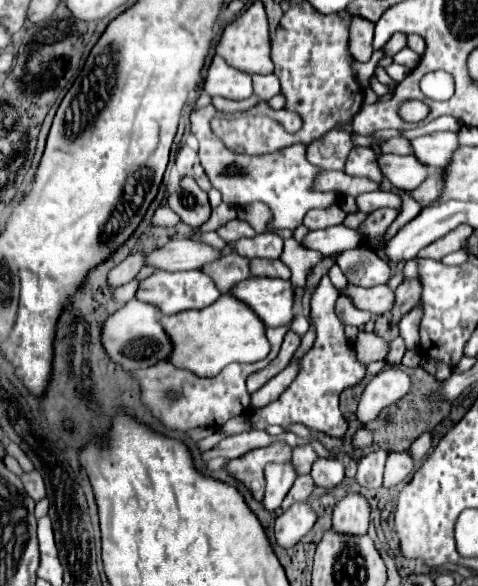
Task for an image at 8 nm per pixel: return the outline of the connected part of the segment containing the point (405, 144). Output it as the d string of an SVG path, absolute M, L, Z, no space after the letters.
M386 140L382 144L382 152L384 154L410 154L412 144L410 140Z

